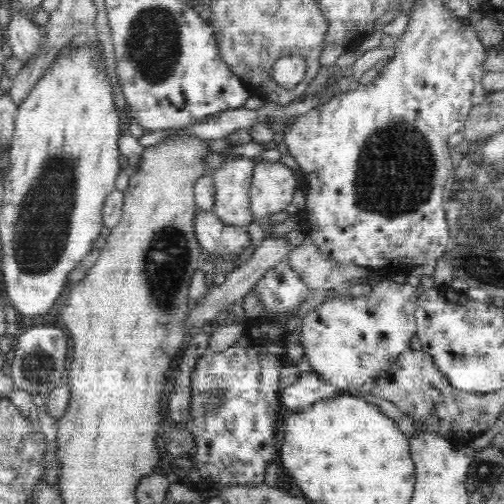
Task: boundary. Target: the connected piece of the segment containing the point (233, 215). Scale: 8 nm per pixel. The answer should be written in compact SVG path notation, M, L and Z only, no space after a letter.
M244 156L228 157L214 170L210 170L216 187L213 212L220 221L226 222L228 226L248 226L250 223L254 222L249 197L254 164L253 159Z

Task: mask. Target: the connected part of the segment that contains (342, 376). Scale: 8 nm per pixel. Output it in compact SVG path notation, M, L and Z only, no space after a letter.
M388 277L374 286L366 297L363 295L354 297L354 295L340 291L335 294L334 298L328 298L326 302L318 304L302 319L300 340L304 355L310 361L314 372L320 377L326 378L326 382L333 383L338 389L350 390L352 394L359 391L358 386L362 386L366 382L374 382L398 361L402 352L410 349L411 340L417 332L415 310L418 295L416 287L412 287L409 283L395 283Z

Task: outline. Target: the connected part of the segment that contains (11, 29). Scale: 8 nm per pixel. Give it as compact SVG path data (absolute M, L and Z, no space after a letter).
M12 12L10 22L5 31L6 42L11 46L13 55L22 61L23 65L33 60L34 52L40 46L40 28L30 26L24 12Z

